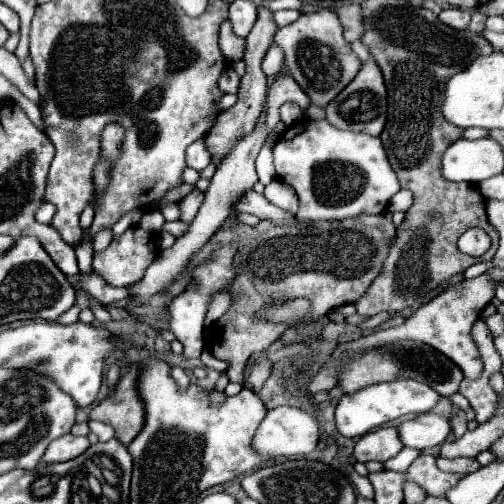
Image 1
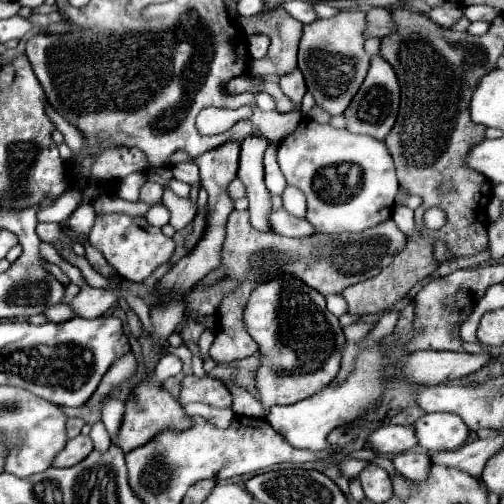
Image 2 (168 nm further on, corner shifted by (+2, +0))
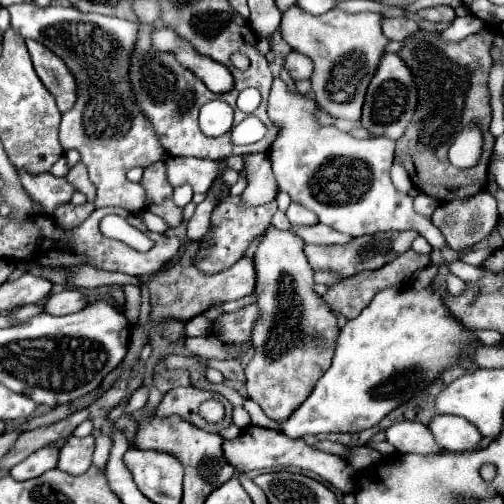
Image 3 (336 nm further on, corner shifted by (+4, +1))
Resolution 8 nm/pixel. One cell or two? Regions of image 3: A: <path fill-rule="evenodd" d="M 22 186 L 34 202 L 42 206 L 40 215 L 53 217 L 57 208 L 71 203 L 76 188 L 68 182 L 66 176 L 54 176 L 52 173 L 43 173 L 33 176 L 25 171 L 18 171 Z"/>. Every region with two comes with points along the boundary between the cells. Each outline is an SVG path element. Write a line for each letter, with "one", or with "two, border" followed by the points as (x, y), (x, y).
A: one

